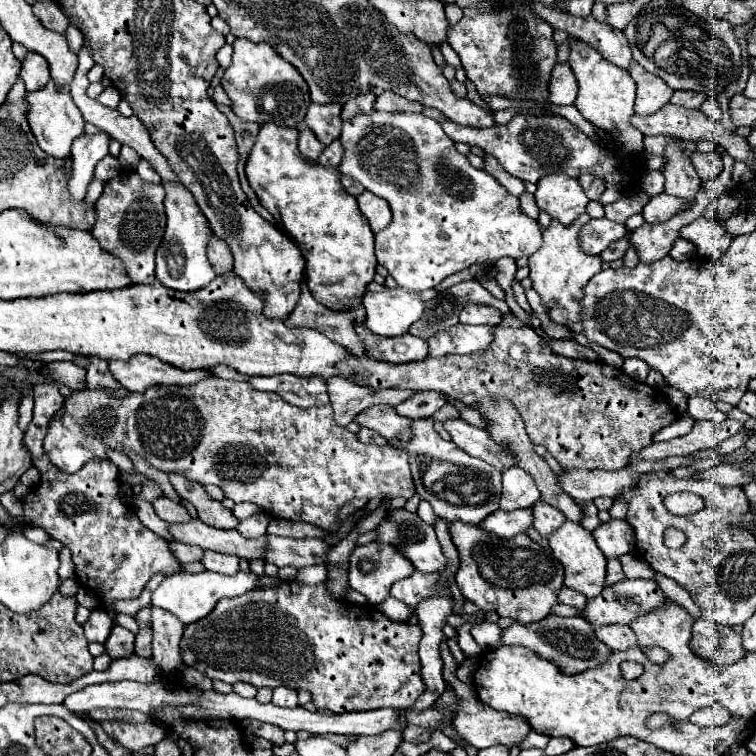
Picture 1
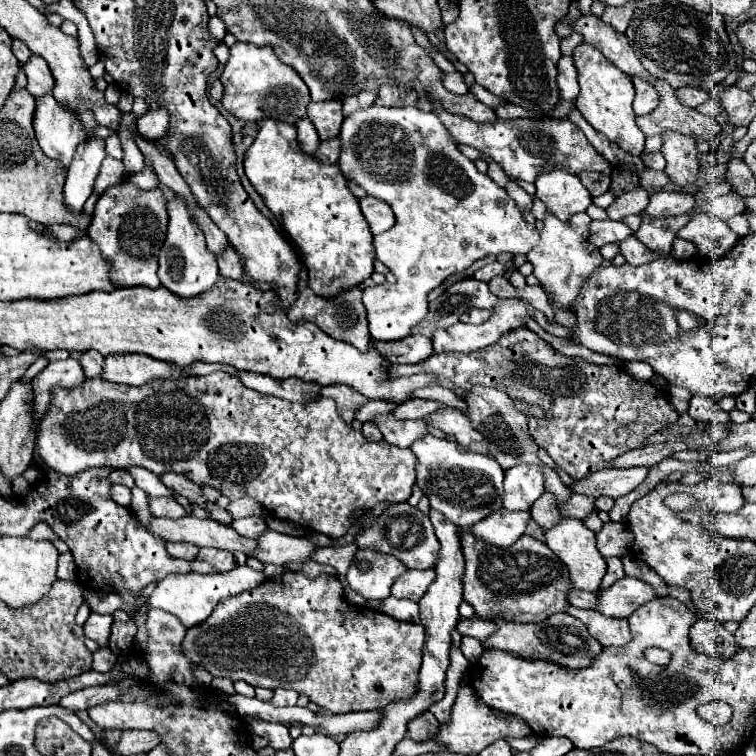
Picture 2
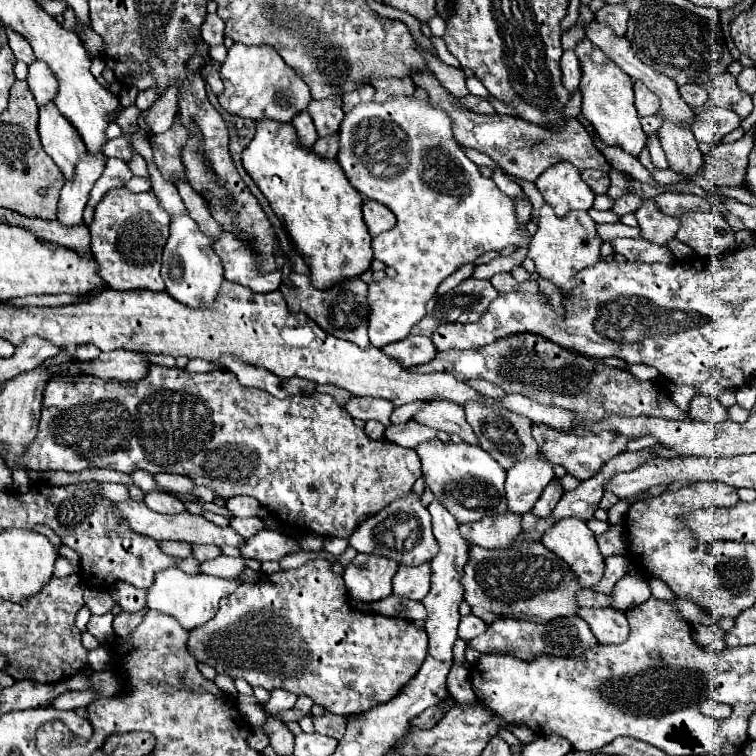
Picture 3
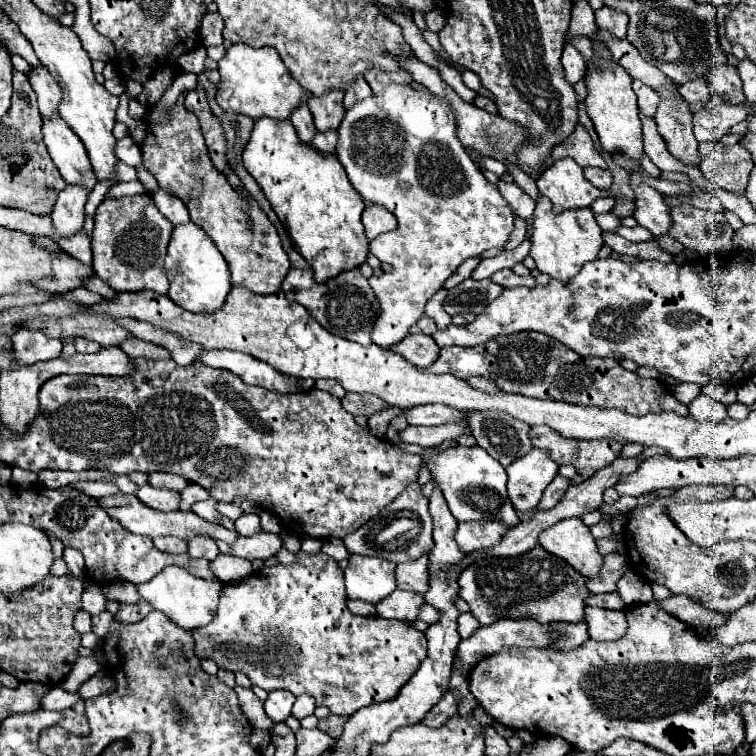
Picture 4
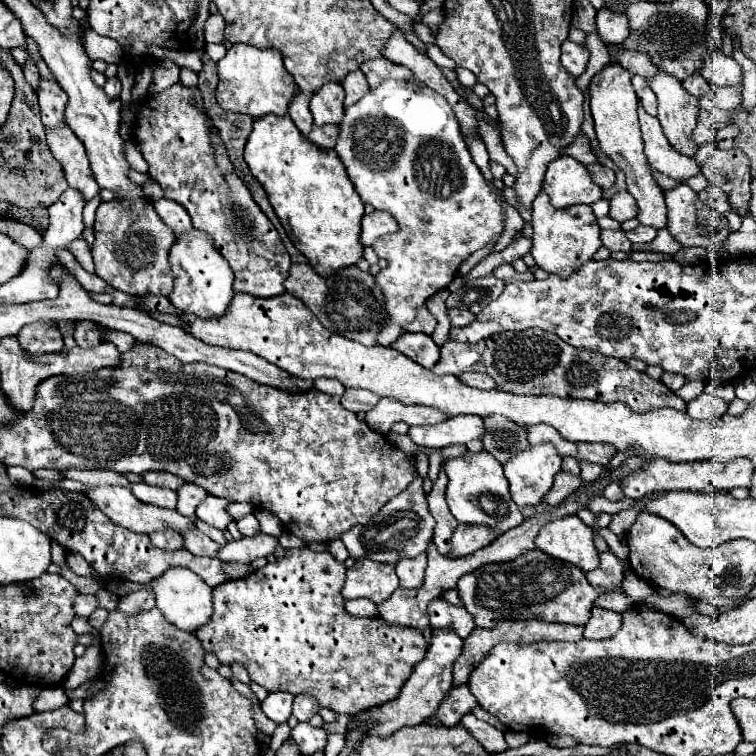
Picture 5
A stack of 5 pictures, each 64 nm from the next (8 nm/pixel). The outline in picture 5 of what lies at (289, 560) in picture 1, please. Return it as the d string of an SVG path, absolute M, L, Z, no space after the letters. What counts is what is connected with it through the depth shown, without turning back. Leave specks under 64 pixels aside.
M260 532L260 534L252 536L252 538L226 542L224 546L218 548L216 558L222 560L222 562L244 562L244 564L250 564L256 558L270 556L276 546L278 546L276 538L270 538L270 536Z

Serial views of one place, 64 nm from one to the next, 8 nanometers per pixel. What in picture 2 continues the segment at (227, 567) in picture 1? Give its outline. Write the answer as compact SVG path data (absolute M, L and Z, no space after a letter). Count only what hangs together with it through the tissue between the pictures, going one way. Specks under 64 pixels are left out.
M200 548L196 560L206 560L206 562L214 564L222 572L228 572L228 570L234 568L234 556L232 556L232 552L218 550L218 548Z

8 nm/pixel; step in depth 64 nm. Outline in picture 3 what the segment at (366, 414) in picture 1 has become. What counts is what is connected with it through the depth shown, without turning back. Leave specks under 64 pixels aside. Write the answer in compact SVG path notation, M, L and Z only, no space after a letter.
M406 422L402 426L388 426L384 434L390 442L404 446L404 448L416 448L422 442L430 442L438 438L438 430L422 426L418 422Z

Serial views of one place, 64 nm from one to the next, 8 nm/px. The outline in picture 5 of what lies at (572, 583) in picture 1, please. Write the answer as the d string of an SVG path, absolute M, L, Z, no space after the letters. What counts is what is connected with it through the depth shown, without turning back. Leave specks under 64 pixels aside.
M564 516L544 524L534 544L544 554L576 564L588 572L598 566L598 552L592 538L592 528L586 526L578 516Z

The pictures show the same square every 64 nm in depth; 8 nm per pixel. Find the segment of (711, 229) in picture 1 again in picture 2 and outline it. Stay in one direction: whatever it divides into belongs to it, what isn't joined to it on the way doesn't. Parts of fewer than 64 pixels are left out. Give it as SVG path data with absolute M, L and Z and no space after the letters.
M694 212L684 228L678 230L678 238L692 242L700 257L722 258L740 240L726 222L718 220L708 212Z

